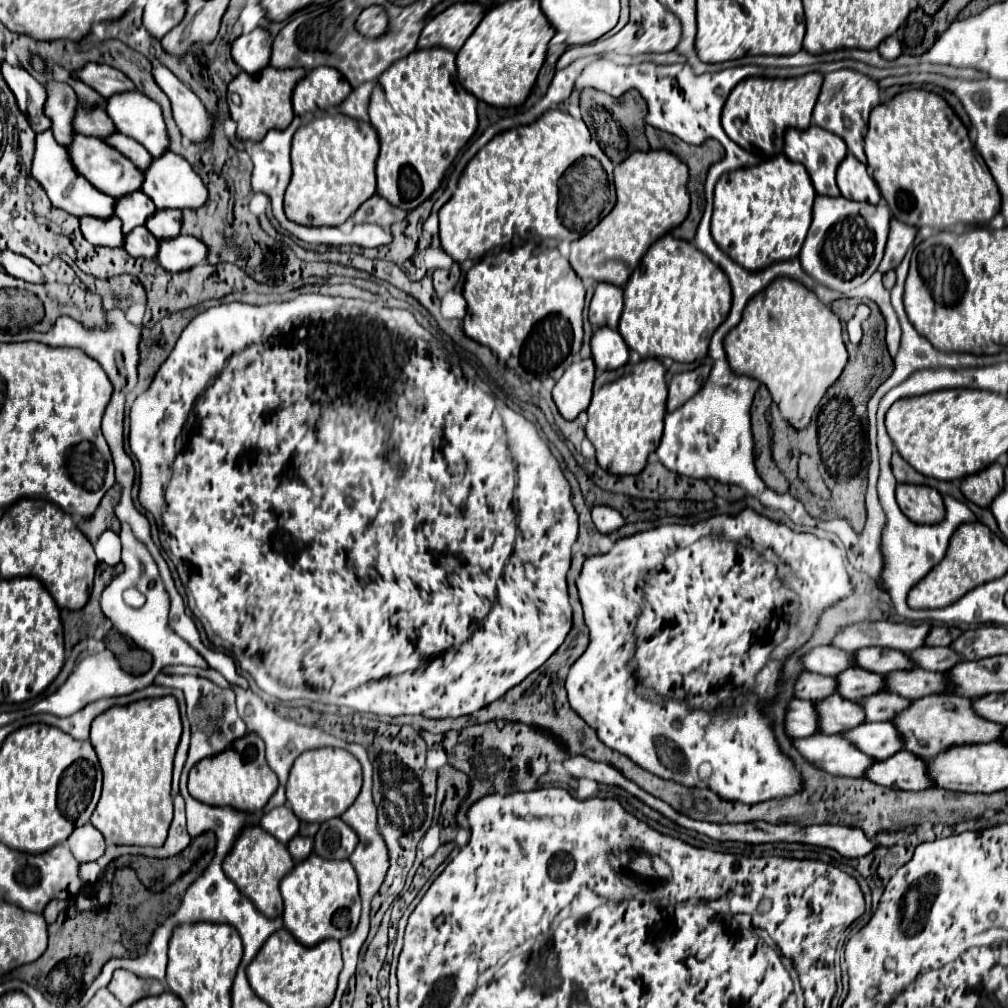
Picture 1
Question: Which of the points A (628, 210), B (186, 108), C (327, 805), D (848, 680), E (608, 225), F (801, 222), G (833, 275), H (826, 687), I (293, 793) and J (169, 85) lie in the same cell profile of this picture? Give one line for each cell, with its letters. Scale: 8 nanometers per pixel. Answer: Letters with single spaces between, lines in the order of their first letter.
A E
B J
C I
D
F
G
H

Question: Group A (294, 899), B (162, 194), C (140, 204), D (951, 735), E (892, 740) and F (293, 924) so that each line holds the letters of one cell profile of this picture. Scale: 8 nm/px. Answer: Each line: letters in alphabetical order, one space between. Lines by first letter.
A F
B
C
D
E

